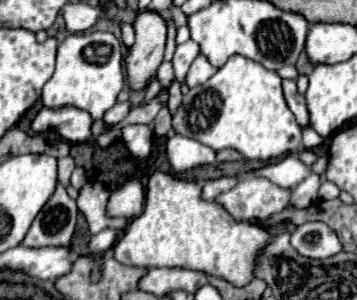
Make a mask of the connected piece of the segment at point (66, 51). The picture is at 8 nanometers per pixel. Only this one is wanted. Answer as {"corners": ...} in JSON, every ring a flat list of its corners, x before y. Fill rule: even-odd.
{"corners":[[109,31,73,33,57,49,57,67,53,77,43,85,41,101,49,109,77,107,89,111,93,119,101,119,107,109,117,103,117,95,123,89,123,47,121,41]]}

